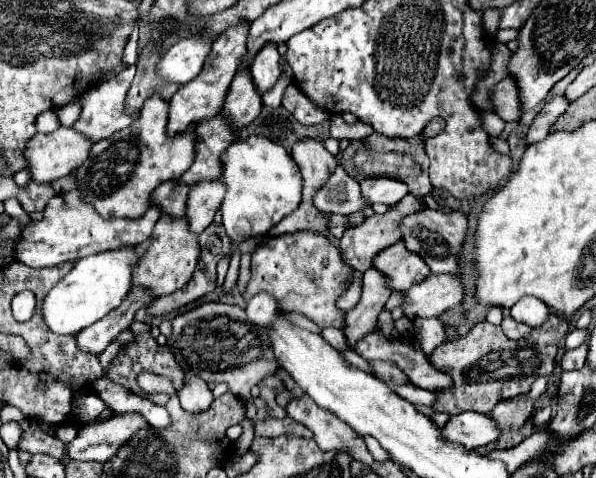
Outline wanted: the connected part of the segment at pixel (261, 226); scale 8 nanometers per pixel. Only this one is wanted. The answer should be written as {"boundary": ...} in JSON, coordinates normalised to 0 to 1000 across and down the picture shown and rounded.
{"boundary":[[[419,282],[413,295],[389,299],[372,324],[376,383],[383,387],[379,416],[369,429],[376,479],[393,508],[386,563],[376,588],[376,613],[389,613],[403,563],[403,508],[423,496],[446,496],[460,471],[500,437],[507,425],[507,370],[490,324],[466,299],[436,282]]]}

